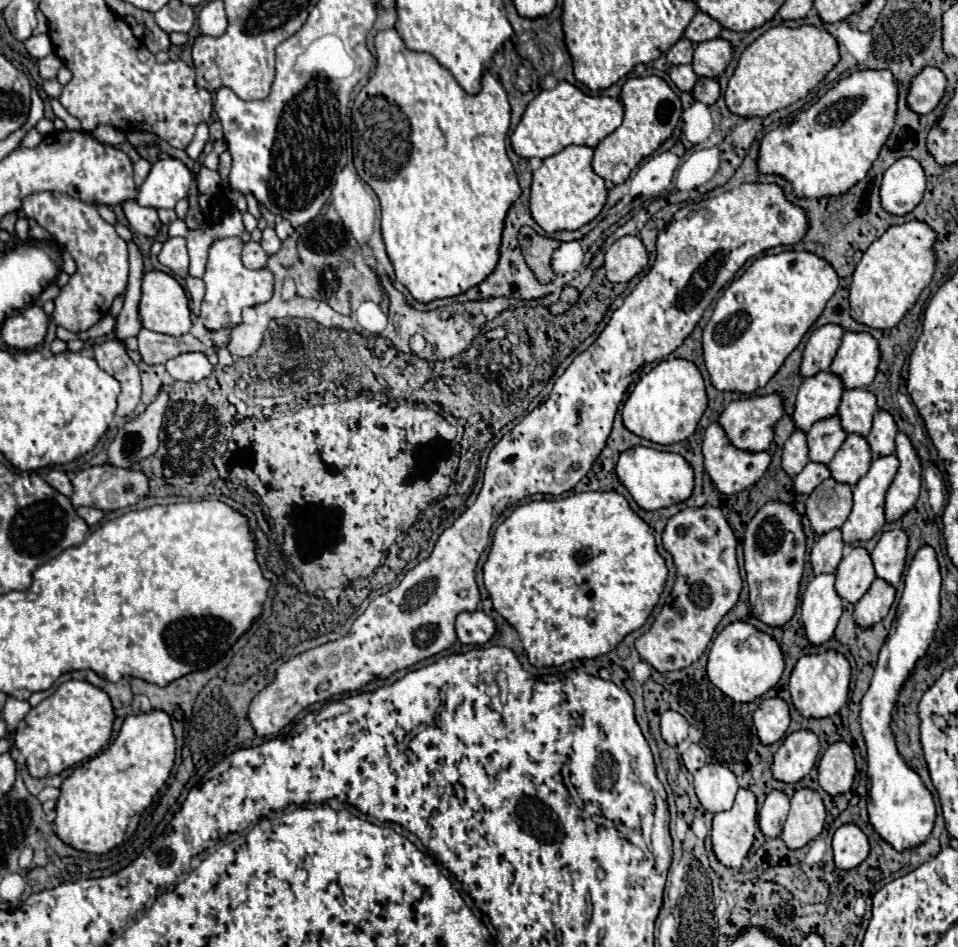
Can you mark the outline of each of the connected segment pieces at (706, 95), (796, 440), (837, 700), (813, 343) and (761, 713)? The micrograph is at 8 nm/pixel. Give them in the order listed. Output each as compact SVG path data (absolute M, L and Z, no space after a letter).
M700 78L692 90L694 98L704 104L714 104L720 98L720 84L716 78Z
M794 430L792 436L784 444L784 454L782 454L782 468L790 474L796 476L806 464L810 462L808 458L808 442L806 434L802 430Z
M826 650L822 654L806 654L802 656L790 676L790 694L792 704L802 716L834 716L848 700L848 688L850 688L850 664L844 658L844 654L836 650Z
M824 324L816 328L804 348L804 358L800 366L800 376L808 378L820 370L828 370L842 342L844 328L838 324Z
M782 698L762 700L756 714L754 726L758 730L758 738L764 744L774 744L784 736L790 724L790 708Z

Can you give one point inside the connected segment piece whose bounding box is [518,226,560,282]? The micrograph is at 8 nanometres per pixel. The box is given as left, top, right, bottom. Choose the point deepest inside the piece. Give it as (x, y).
(537, 250)

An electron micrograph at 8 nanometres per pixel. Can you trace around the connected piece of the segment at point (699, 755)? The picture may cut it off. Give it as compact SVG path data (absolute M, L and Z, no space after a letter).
M684 742L680 746L680 756L682 756L682 762L684 762L684 766L688 768L690 774L694 774L700 766L706 764L704 750L698 744L694 744L694 742Z

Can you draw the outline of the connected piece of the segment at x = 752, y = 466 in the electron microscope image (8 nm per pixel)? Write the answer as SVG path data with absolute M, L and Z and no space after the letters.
M712 422L706 428L706 436L704 436L704 444L702 444L702 452L704 452L704 466L706 472L710 474L714 486L722 492L722 494L736 494L748 486L752 486L770 466L770 454L764 452L748 452L748 450L740 450L736 448L726 432L722 430L722 426L718 422Z

